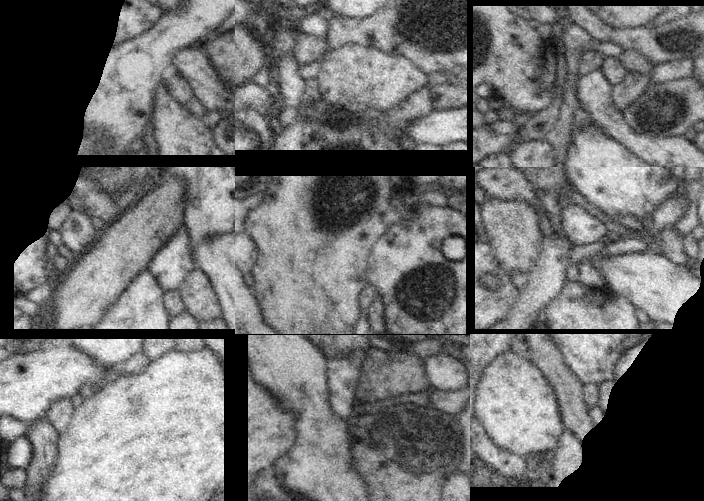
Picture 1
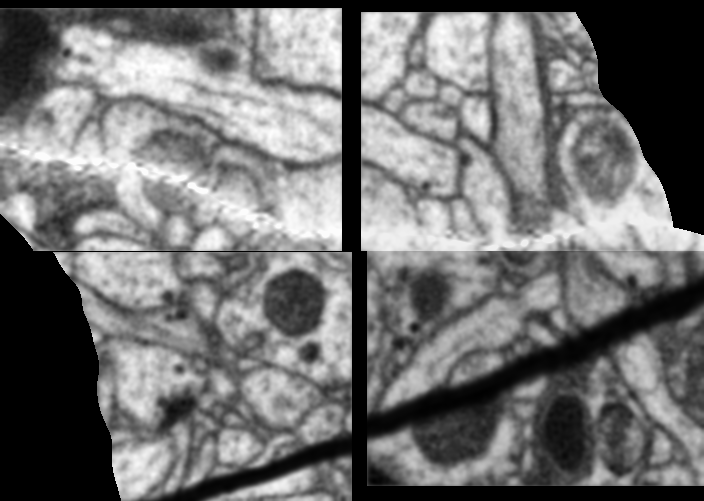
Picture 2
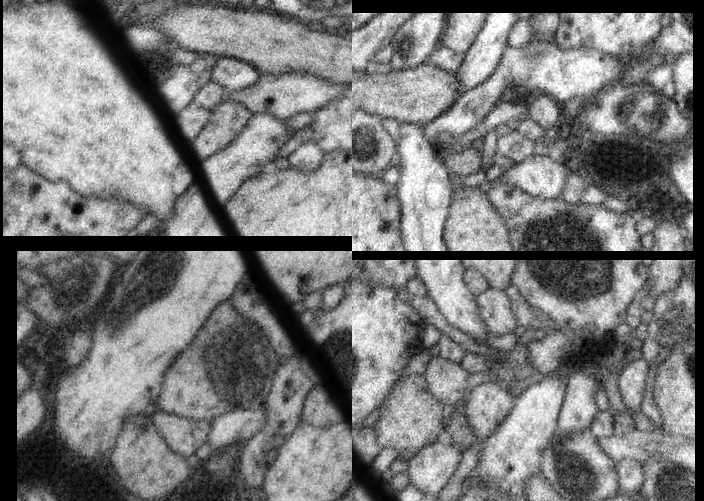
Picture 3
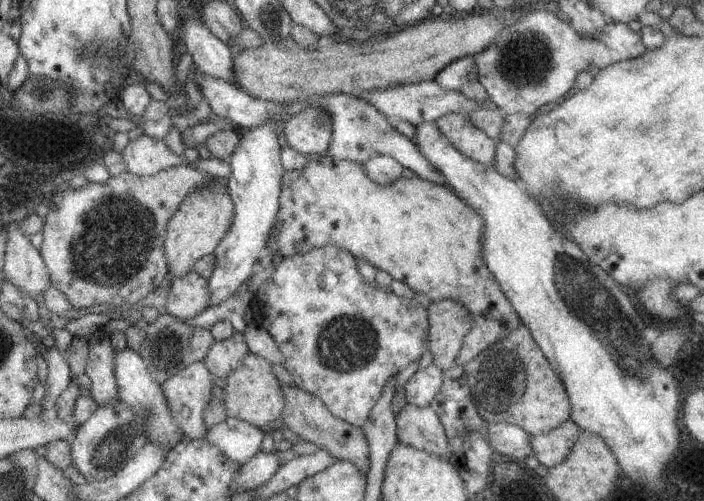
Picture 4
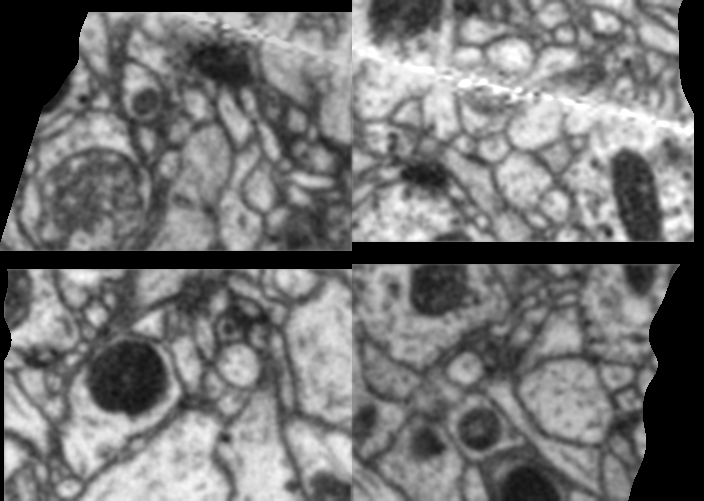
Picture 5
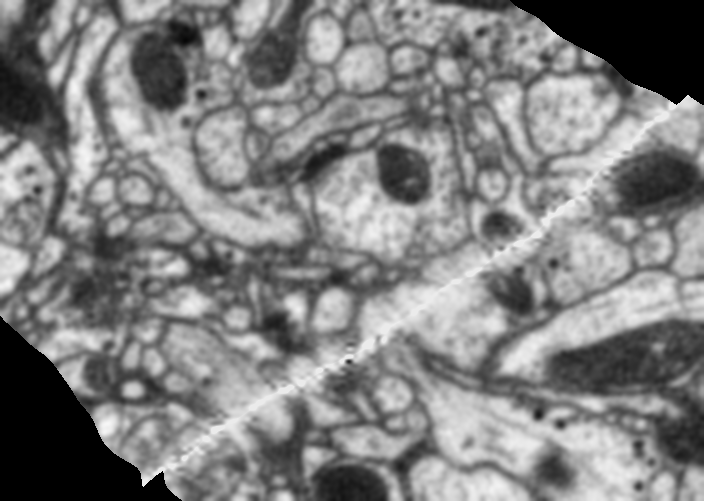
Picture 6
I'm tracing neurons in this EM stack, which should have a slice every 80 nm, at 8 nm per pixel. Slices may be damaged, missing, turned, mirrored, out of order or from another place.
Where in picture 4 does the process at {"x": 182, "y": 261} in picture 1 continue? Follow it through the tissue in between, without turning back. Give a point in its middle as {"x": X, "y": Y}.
{"x": 463, "y": 72}

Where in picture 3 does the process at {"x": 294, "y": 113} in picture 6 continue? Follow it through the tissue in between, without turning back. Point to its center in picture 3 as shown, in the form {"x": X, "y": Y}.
{"x": 493, "y": 306}

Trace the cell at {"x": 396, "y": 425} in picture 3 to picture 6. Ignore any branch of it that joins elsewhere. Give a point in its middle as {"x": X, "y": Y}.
{"x": 362, "y": 69}

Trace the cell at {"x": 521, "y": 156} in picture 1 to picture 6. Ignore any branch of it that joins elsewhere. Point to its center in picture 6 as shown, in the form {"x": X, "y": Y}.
{"x": 325, "y": 40}

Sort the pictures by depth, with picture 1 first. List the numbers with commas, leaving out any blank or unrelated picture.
1, 2, 3, 4, 5, 6

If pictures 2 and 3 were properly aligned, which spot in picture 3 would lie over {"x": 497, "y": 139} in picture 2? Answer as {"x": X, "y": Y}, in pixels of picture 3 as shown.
{"x": 264, "y": 63}

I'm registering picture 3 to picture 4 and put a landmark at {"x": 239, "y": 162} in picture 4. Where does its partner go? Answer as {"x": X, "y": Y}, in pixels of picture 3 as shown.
{"x": 439, "y": 185}

